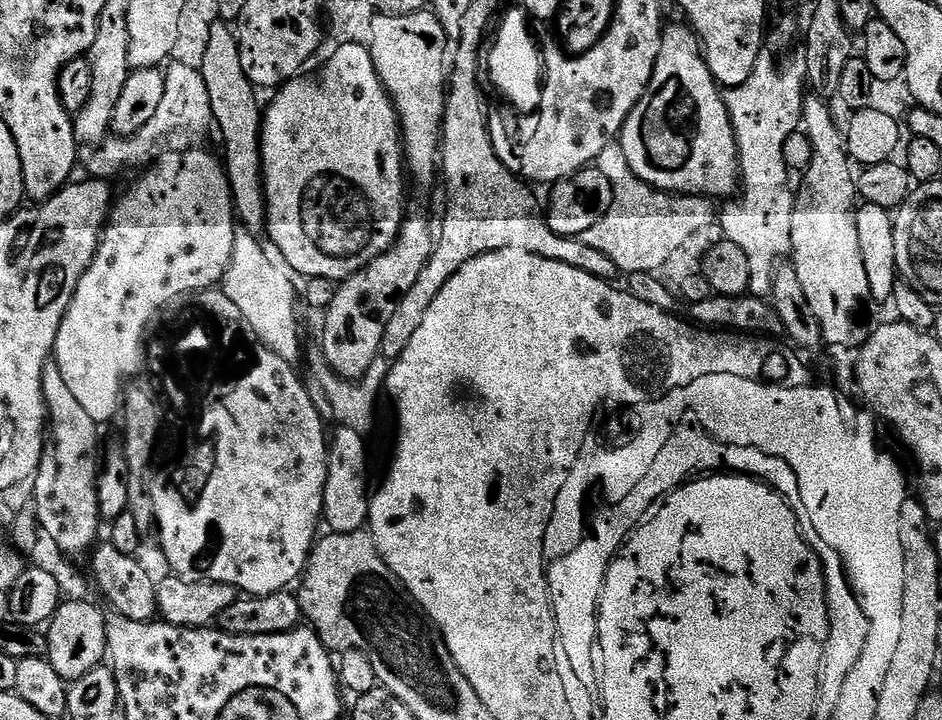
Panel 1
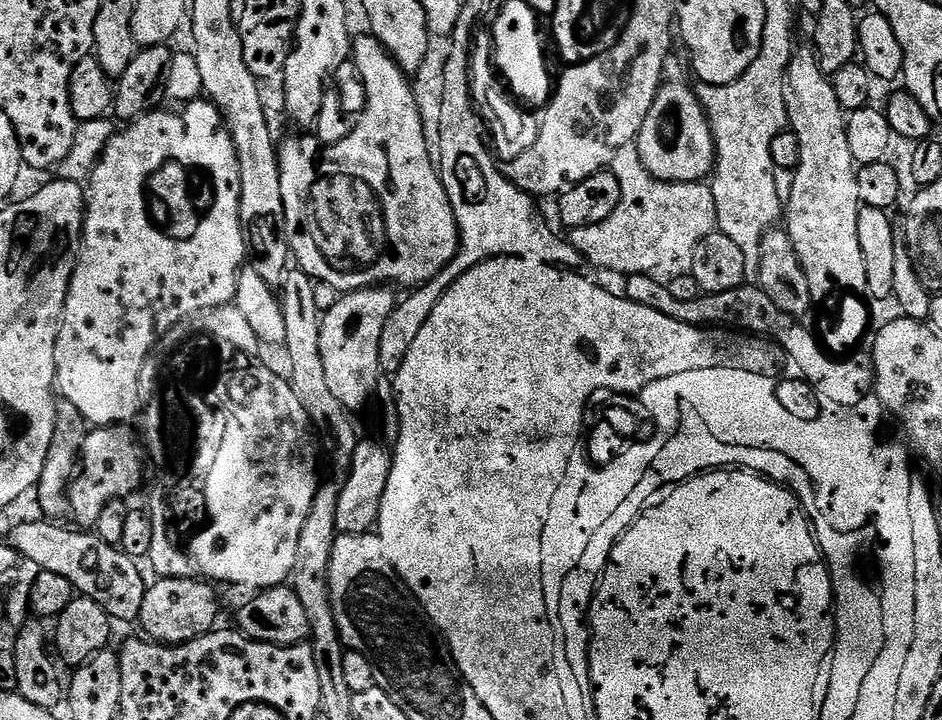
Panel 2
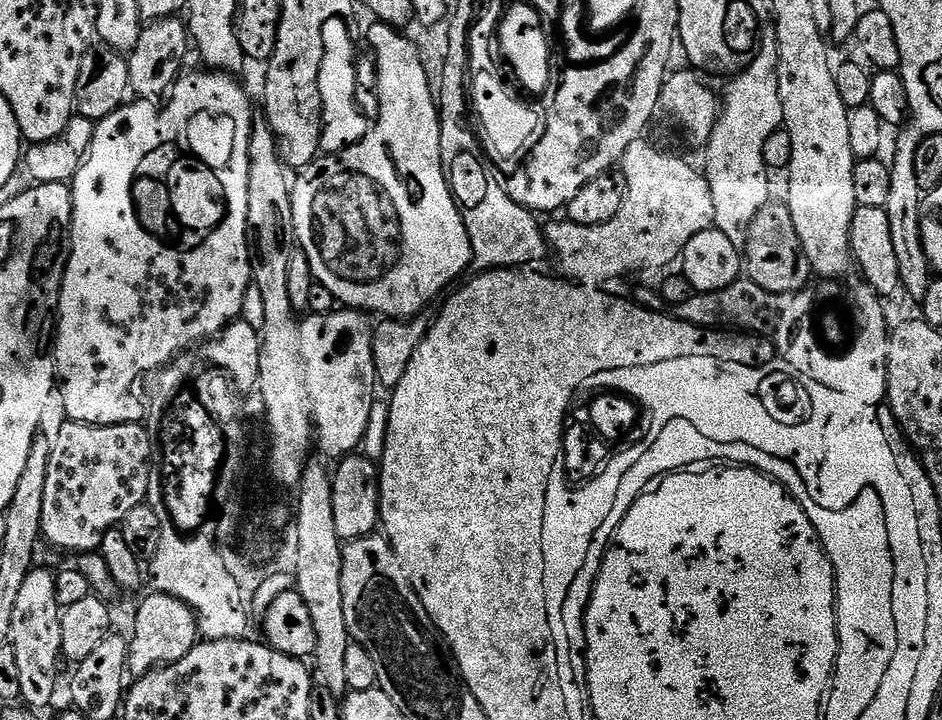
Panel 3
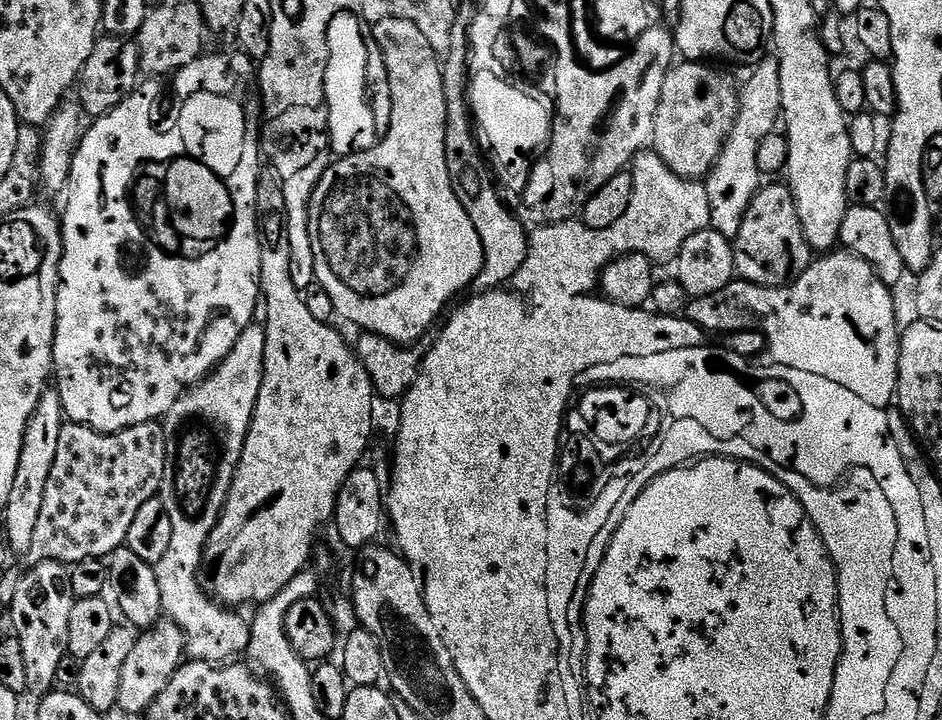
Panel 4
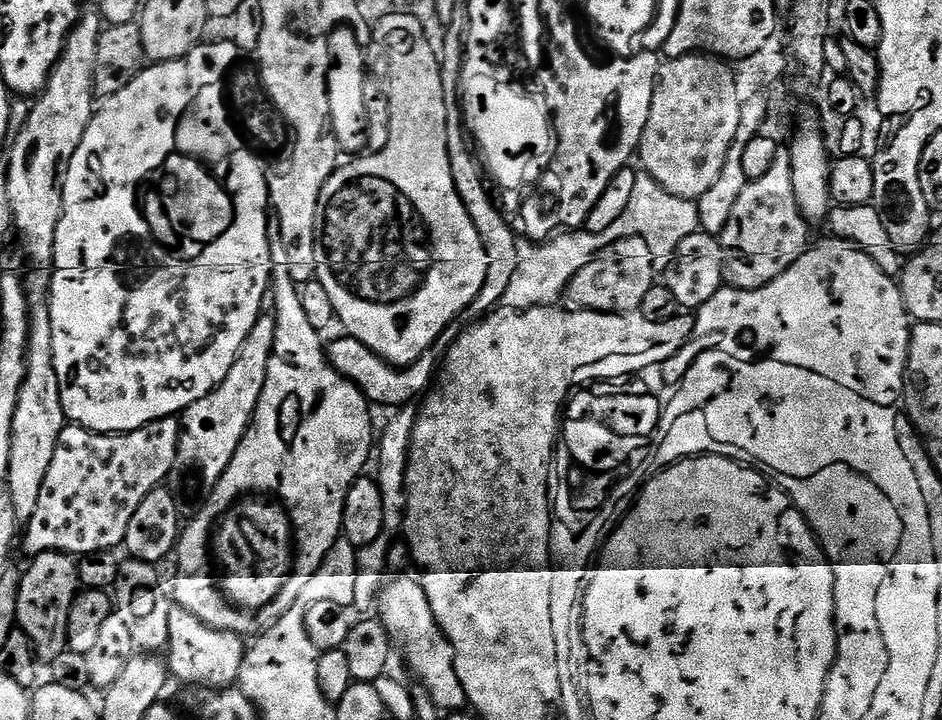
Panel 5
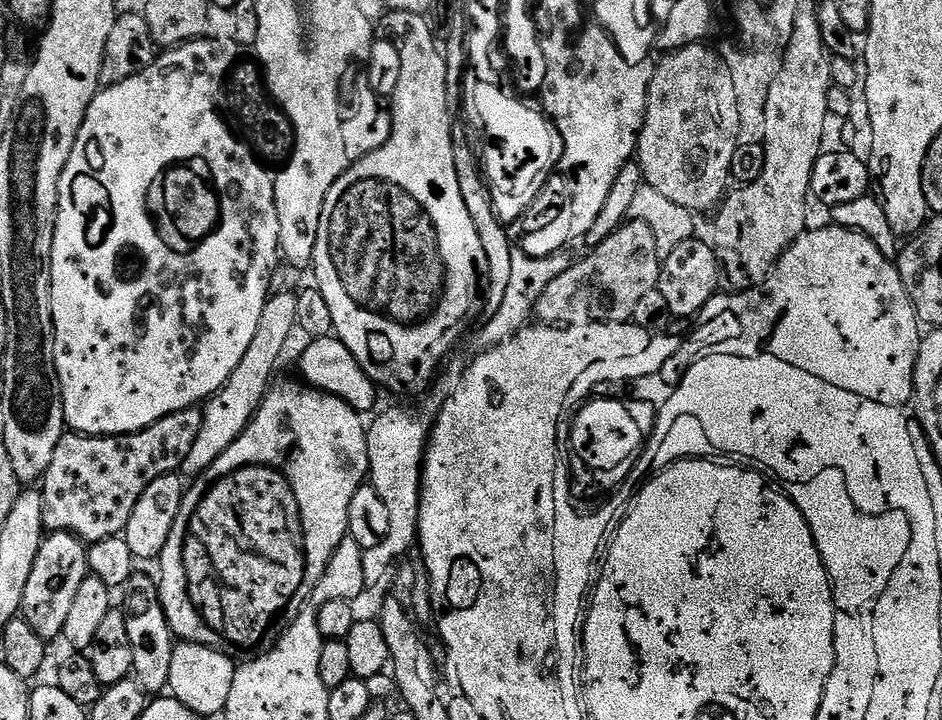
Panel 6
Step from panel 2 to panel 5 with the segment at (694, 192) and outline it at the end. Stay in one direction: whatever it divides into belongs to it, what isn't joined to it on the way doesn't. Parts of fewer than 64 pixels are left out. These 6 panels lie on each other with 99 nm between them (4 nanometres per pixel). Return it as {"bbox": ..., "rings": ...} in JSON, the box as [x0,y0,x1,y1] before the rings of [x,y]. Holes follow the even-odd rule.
{"bbox":[502,174,701,312],"rings":[[[647,174],[637,175],[634,182],[634,195],[622,213],[622,218],[610,226],[605,232],[589,232],[587,230],[564,230],[561,236],[548,240],[545,244],[532,244],[531,239],[524,238],[518,243],[518,266],[514,269],[514,278],[510,278],[510,286],[506,286],[502,304],[512,312],[527,312],[530,308],[546,308],[557,303],[556,300],[565,295],[568,284],[589,264],[596,254],[606,246],[622,238],[642,238],[646,246],[650,246],[650,254],[654,254],[657,269],[667,269],[672,256],[678,250],[682,238],[690,238],[690,234],[701,231],[700,205],[697,201],[678,198],[670,194],[654,178]]]}

